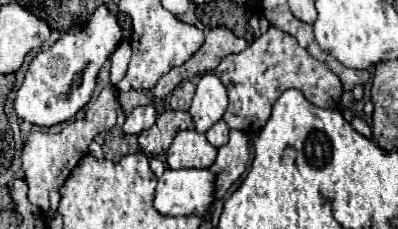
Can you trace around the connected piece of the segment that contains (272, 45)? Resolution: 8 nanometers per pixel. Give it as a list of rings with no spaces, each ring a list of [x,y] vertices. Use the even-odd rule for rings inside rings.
[[[269,27],[269,31],[257,37],[245,51],[227,55],[213,73],[223,81],[229,93],[229,107],[223,115],[223,121],[229,125],[229,129],[239,129],[249,135],[261,131],[271,117],[279,95],[291,87],[303,91],[307,101],[323,109],[337,109],[343,93],[339,77],[329,71],[325,63],[313,59],[303,47],[299,47],[293,35],[287,35],[277,27]]]

